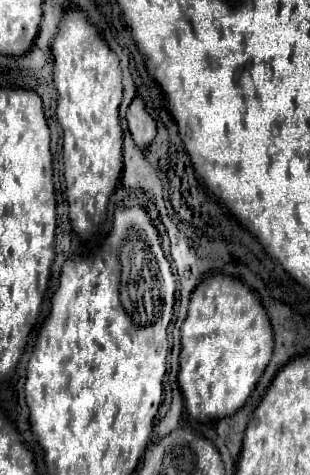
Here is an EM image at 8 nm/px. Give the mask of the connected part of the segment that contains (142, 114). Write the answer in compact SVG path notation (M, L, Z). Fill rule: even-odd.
M136 96L132 100L132 104L126 112L126 120L128 120L128 130L132 134L134 144L140 146L140 148L146 148L156 136L156 122L148 114L142 96Z

